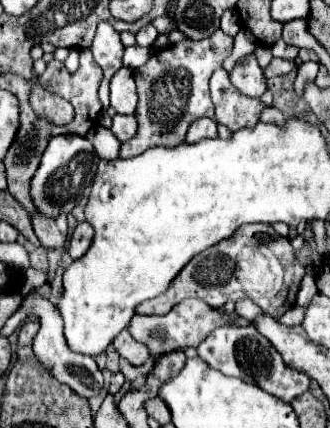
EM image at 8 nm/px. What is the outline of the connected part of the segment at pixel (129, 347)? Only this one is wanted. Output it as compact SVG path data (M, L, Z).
M123 329L123 331L113 339L113 345L115 345L117 353L119 353L121 357L125 357L133 367L143 365L143 363L149 359L149 357L147 357L147 349L143 349L143 345L135 343L127 329Z

